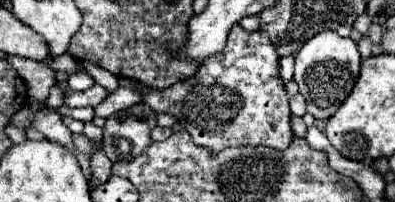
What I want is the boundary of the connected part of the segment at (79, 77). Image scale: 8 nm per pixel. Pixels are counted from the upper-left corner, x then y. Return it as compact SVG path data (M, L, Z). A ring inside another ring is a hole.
M79 70L79 72L75 72L75 74L69 76L69 82L67 84L69 84L71 90L83 92L83 90L87 90L87 88L91 88L95 84L95 78L91 78L87 74L87 70Z

